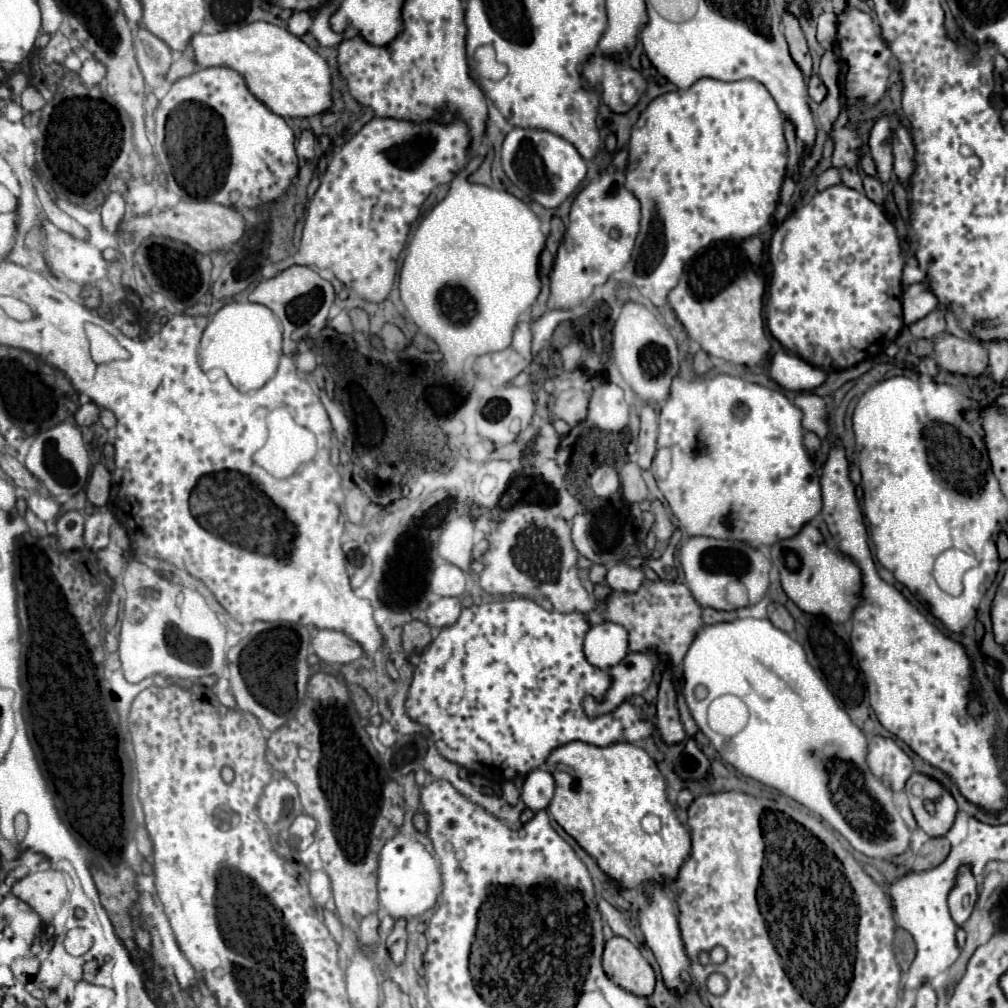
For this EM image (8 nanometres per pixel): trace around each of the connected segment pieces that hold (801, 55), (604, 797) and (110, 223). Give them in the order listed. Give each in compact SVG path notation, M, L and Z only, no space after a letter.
M788 12L784 14L784 24L786 24L786 42L790 48L790 56L796 62L796 66L800 68L800 72L804 74L804 80L808 82L812 76L812 58L806 46L806 38L798 26L798 20L790 16Z
M568 742L552 750L544 768L556 782L548 814L612 880L624 888L676 880L692 848L690 834L668 802L666 782L656 762L640 746L618 742L600 748L584 742Z
M112 192L100 208L102 212L102 226L110 234L118 234L120 224L124 220L124 198L118 192Z

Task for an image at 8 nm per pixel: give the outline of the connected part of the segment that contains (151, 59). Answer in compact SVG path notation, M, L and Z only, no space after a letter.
M140 26L136 28L134 36L134 52L138 66L146 78L146 86L160 88L166 82L166 74L172 64L172 50L168 44Z

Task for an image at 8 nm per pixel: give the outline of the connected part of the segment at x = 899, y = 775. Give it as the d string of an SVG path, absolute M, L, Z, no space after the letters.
M874 736L868 744L866 762L872 774L886 782L894 792L904 790L906 780L914 774L912 758L892 738Z

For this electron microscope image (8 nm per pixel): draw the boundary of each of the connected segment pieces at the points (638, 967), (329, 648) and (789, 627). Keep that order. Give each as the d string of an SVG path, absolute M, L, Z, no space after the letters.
M620 936L608 940L602 964L608 978L620 988L642 998L648 998L654 992L656 984L654 970L630 940Z
M318 630L312 636L312 648L324 664L350 664L364 656L356 642L336 630Z
M770 602L768 606L768 618L774 626L778 626L784 632L792 632L794 630L794 618L788 614L788 610L782 604Z

